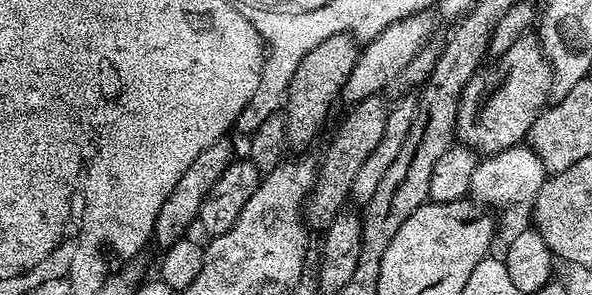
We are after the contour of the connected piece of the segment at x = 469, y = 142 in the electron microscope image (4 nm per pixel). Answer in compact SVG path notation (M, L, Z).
M537 39L517 40L506 51L504 63L506 63L506 73L503 74L498 89L491 96L486 96L486 84L482 78L475 78L466 83L466 89L462 91L458 101L457 139L471 152L479 153L483 157L519 147L529 137L530 127L551 99L550 64Z

